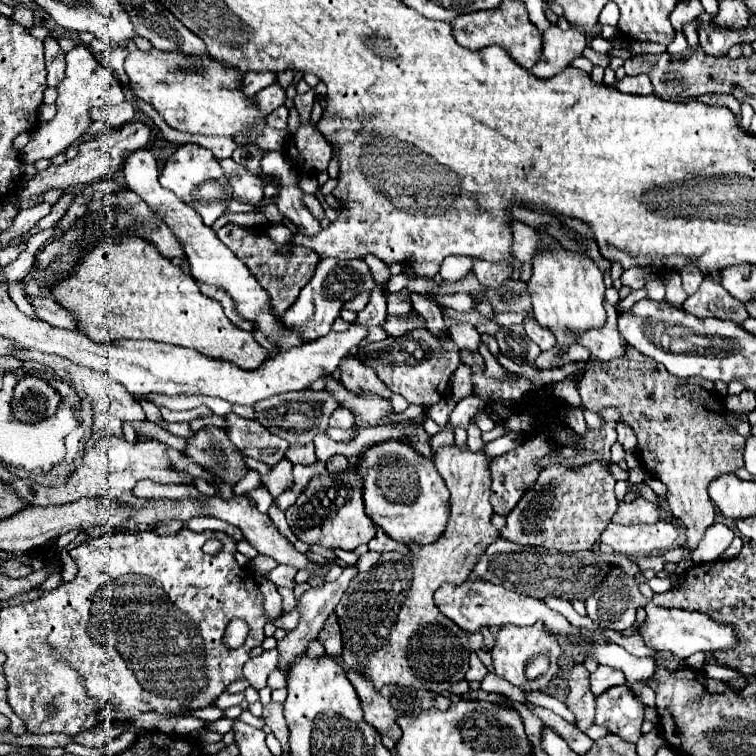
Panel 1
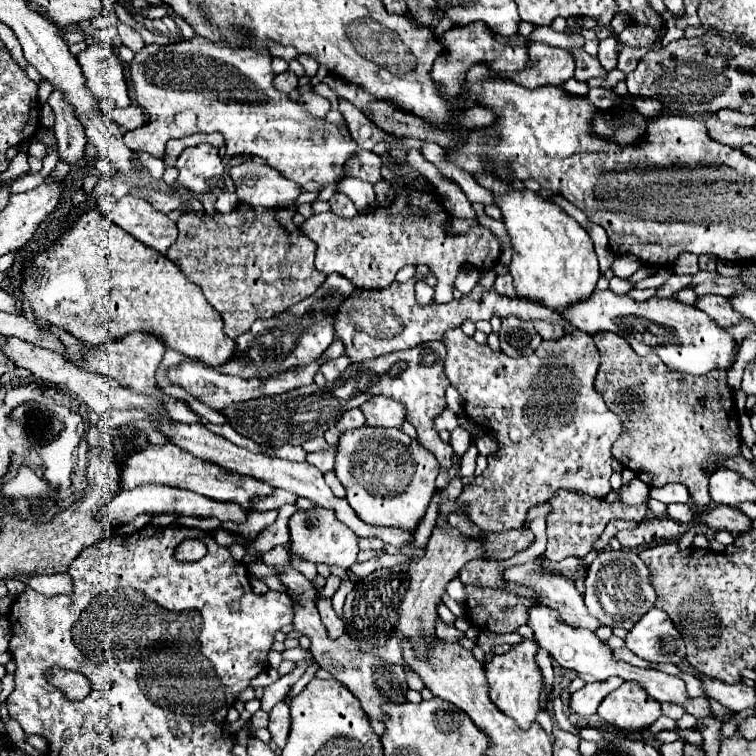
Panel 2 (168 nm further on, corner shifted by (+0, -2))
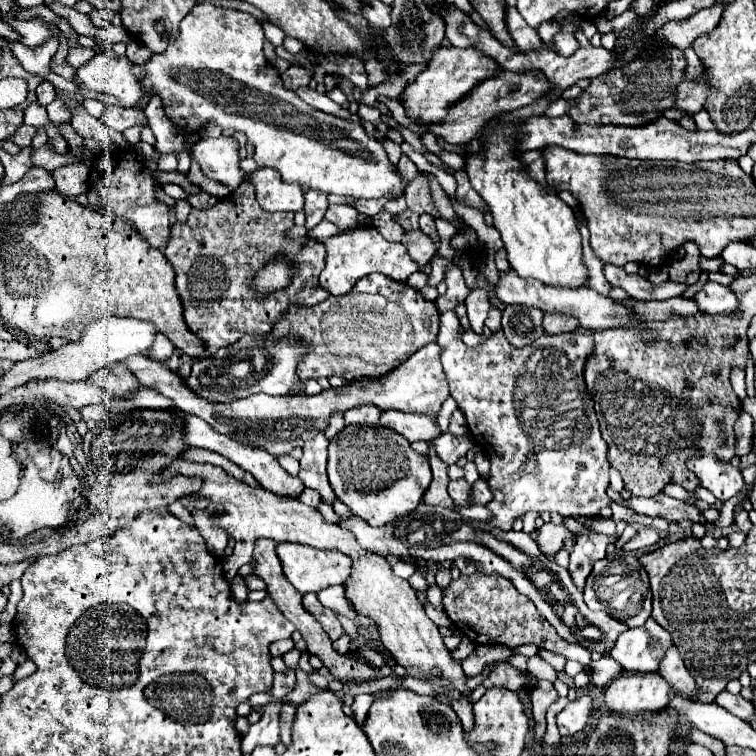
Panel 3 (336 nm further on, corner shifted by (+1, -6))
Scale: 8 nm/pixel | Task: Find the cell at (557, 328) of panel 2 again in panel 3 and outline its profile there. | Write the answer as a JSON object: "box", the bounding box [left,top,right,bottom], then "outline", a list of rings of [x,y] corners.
{"box":[542,314,578,334],"outline":[[[544,314],[542,328],[546,334],[562,334],[562,332],[574,332],[578,322],[570,316],[560,316],[560,314]]]}

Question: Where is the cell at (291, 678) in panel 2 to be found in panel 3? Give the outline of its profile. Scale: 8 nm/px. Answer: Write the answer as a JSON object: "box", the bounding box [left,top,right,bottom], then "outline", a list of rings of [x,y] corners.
{"box":[242,700,286,752],"outline":[[[278,700],[278,702],[270,702],[260,708],[260,722],[252,724],[248,734],[242,738],[242,752],[252,752],[254,746],[258,746],[258,744],[274,746],[280,742],[278,714],[280,714],[282,704],[286,704],[286,702]]]}

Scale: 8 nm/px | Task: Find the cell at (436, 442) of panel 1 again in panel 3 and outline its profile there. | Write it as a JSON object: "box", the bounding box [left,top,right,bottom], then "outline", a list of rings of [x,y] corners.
{"box":[455,505,492,522],"outline":[[[470,505],[466,507],[455,507],[455,512],[457,512],[462,520],[479,520],[487,522],[492,518],[492,513],[485,507],[481,505]]]}

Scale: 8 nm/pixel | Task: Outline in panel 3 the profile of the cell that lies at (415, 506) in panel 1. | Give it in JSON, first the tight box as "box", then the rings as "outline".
{"box":[328,426,432,526],"outline":[[[346,426],[330,440],[328,450],[328,480],[336,498],[340,498],[352,510],[352,514],[360,516],[370,526],[388,526],[388,522],[396,522],[396,518],[414,512],[432,482],[428,458],[414,452],[406,438],[400,438],[400,434],[384,426]]]}

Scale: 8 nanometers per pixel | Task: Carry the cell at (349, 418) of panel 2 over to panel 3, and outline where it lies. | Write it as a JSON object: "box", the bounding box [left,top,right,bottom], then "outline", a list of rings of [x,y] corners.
{"box":[344,404,380,424],"outline":[[[372,404],[350,408],[344,412],[346,424],[378,424],[378,416],[380,416],[380,408]]]}

